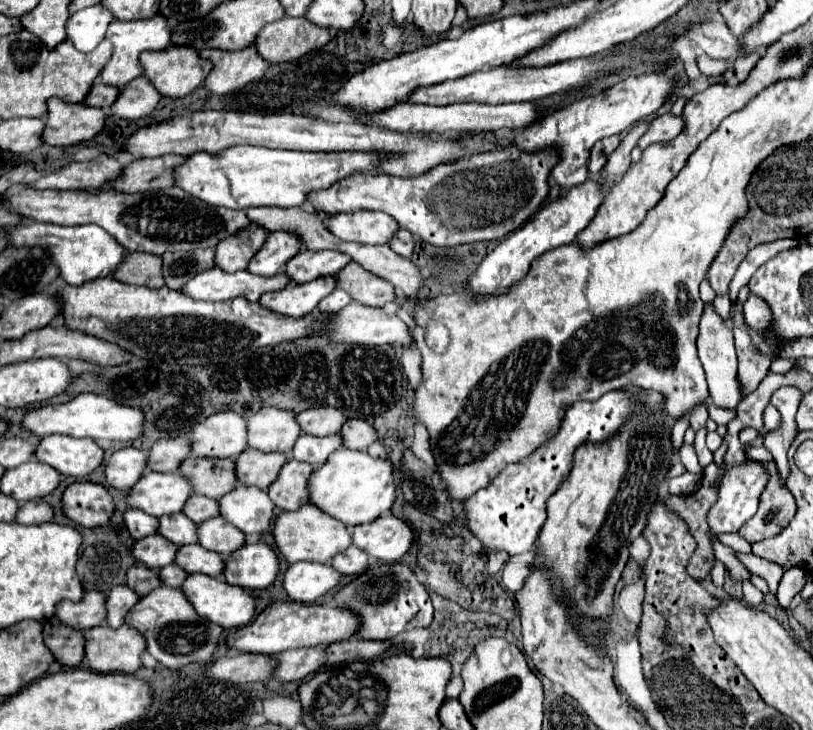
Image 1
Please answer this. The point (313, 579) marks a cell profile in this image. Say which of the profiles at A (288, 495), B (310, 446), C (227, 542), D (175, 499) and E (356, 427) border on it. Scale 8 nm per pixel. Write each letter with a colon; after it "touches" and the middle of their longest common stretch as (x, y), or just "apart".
A: apart
B: apart
C: apart
D: apart
E: apart

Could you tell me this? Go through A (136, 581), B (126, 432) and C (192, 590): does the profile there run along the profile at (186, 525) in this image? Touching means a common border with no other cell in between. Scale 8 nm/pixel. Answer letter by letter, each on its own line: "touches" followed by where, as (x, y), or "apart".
A: apart
B: apart
C: apart

